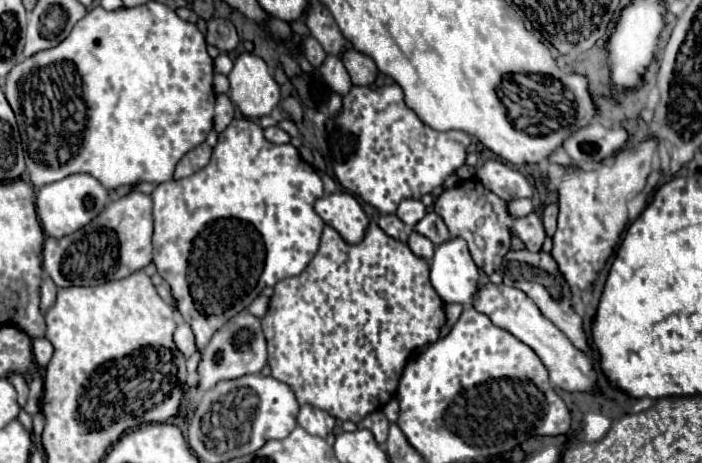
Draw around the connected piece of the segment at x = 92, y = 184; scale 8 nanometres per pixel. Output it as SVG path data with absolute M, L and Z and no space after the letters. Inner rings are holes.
M76 173L56 183L44 185L36 195L36 213L38 213L38 219L42 223L46 237L64 237L82 229L94 217L98 217L108 205L108 201L110 201L108 189L98 179L86 173Z

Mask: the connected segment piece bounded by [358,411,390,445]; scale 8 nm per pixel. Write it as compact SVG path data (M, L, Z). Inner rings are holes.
M374 411L374 413L366 415L366 417L358 423L358 429L370 429L380 445L386 443L388 427L390 427L390 423L388 423L388 419L386 419L386 415L384 415L382 411Z

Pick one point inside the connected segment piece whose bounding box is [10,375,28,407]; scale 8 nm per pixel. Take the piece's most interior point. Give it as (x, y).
(19, 384)

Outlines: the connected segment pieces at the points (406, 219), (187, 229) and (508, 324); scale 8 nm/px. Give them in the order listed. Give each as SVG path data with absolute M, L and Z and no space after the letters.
M414 199L402 201L402 203L398 205L398 211L396 211L396 217L398 217L404 225L408 225L408 227L416 225L424 215L426 215L426 207L422 205L422 201L414 201Z
M234 119L228 129L224 129L220 135L218 135L218 143L214 147L214 153L212 153L212 159L206 167L202 167L200 171L196 171L194 175L190 177L184 177L184 179L176 179L176 181L166 181L166 183L160 183L156 185L156 189L150 193L152 197L152 203L154 203L154 237L152 237L152 255L154 255L154 265L158 269L158 273L162 275L162 279L170 285L172 289L172 297L174 297L174 303L178 307L178 311L182 313L184 321L192 327L194 335L196 335L196 347L202 351L210 337L230 319L234 317L236 313L240 313L242 309L246 309L260 293L266 285L274 287L278 281L286 279L286 277L292 277L292 275L298 275L304 271L304 267L312 261L314 253L318 251L318 243L320 243L320 235L322 235L322 229L324 229L324 221L318 217L318 213L314 211L314 203L316 199L320 199L324 195L324 185L322 185L322 179L320 175L314 171L314 167L310 163L306 163L298 149L290 143L286 145L276 145L276 143L270 143L266 137L264 137L264 129L256 123L256 121L250 121L250 119Z
M488 283L488 285L480 287L478 293L474 295L474 307L480 313L486 313L496 327L502 327L502 329L510 331L522 343L532 347L534 353L540 357L540 361L550 371L552 385L556 385L556 387L560 387L564 391L570 391L570 393L574 393L574 391L582 391L582 393L596 393L596 391L600 391L598 375L594 371L592 359L586 357L582 351L578 351L568 341L568 337L550 319L546 319L540 313L540 309L534 305L534 301L530 301L530 297L526 293L522 293L520 289L508 287L504 283L502 285Z

